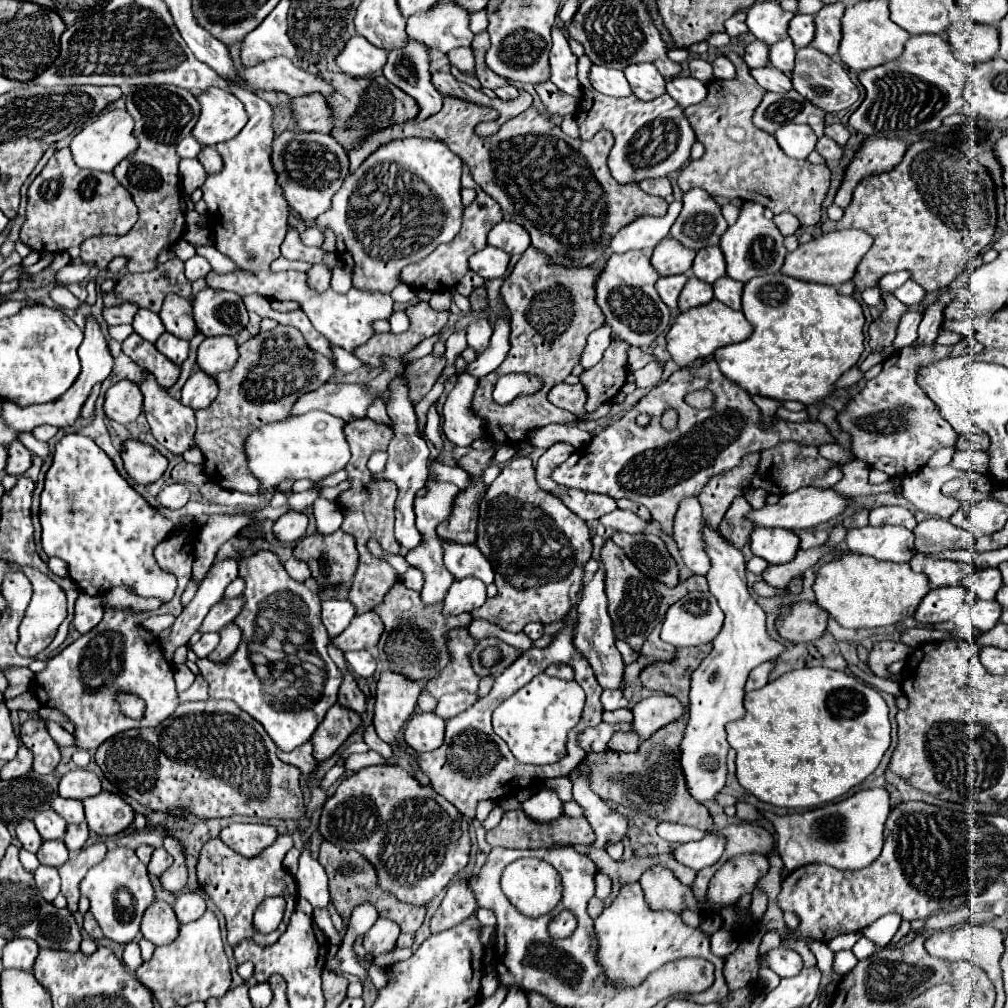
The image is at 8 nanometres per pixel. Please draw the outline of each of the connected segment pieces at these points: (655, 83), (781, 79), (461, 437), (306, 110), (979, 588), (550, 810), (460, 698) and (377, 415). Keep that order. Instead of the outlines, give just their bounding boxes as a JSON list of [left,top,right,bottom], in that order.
[[624,64,666,102],[750,64,792,92],[444,373,482,446],[292,94,332,134],[962,568,1002,600],[522,788,562,822],[436,692,476,720],[368,400,390,426]]

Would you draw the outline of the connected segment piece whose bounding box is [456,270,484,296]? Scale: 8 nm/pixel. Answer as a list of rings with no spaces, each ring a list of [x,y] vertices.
[[[470,270],[470,272],[460,280],[460,284],[456,286],[456,290],[458,290],[460,294],[464,294],[464,296],[470,296],[470,292],[472,292],[474,288],[478,288],[478,284],[482,286],[482,282],[484,282],[484,280]]]

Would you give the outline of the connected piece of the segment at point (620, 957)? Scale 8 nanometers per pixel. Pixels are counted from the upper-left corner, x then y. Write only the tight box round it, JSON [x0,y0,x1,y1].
[594,882,730,1004]

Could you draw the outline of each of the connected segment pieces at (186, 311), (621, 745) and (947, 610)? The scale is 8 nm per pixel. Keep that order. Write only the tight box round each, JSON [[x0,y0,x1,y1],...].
[[160,294,196,340],[608,734,640,752],[914,584,974,626]]

